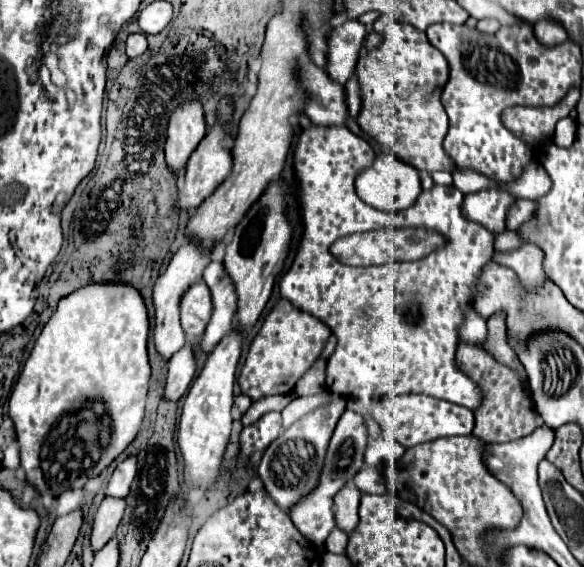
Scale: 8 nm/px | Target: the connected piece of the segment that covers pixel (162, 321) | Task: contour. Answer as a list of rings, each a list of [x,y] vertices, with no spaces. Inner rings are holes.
[[[187,240],[173,254],[167,270],[157,278],[157,282],[153,286],[153,306],[155,306],[153,344],[155,344],[155,350],[163,362],[169,362],[171,356],[175,352],[179,352],[181,346],[185,344],[185,332],[181,330],[181,324],[179,324],[179,300],[181,300],[181,294],[187,290],[187,286],[201,280],[201,270],[205,270],[205,266],[211,262],[209,258],[205,258],[205,254],[201,254],[201,250],[205,250],[205,246],[201,246],[199,242]]]

